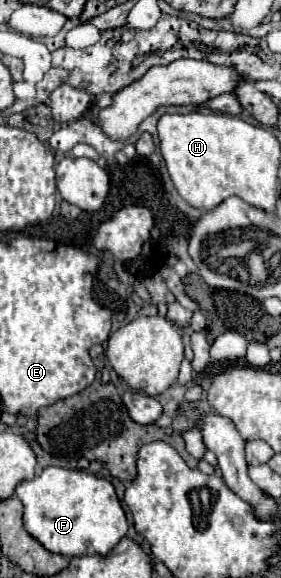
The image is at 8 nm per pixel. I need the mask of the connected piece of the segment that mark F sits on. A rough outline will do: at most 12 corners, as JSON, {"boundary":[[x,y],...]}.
{"boundary":[[46,467],[20,483],[50,553],[106,555],[128,531],[114,485]]}

